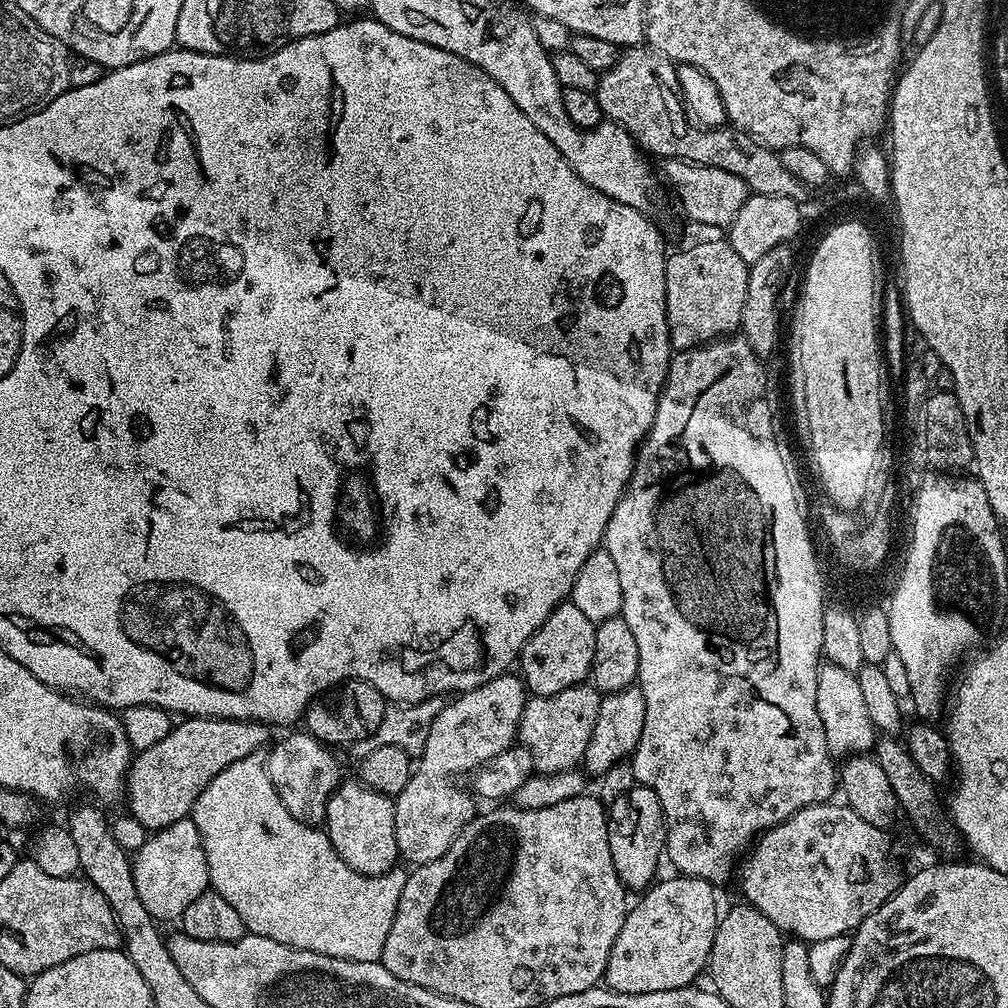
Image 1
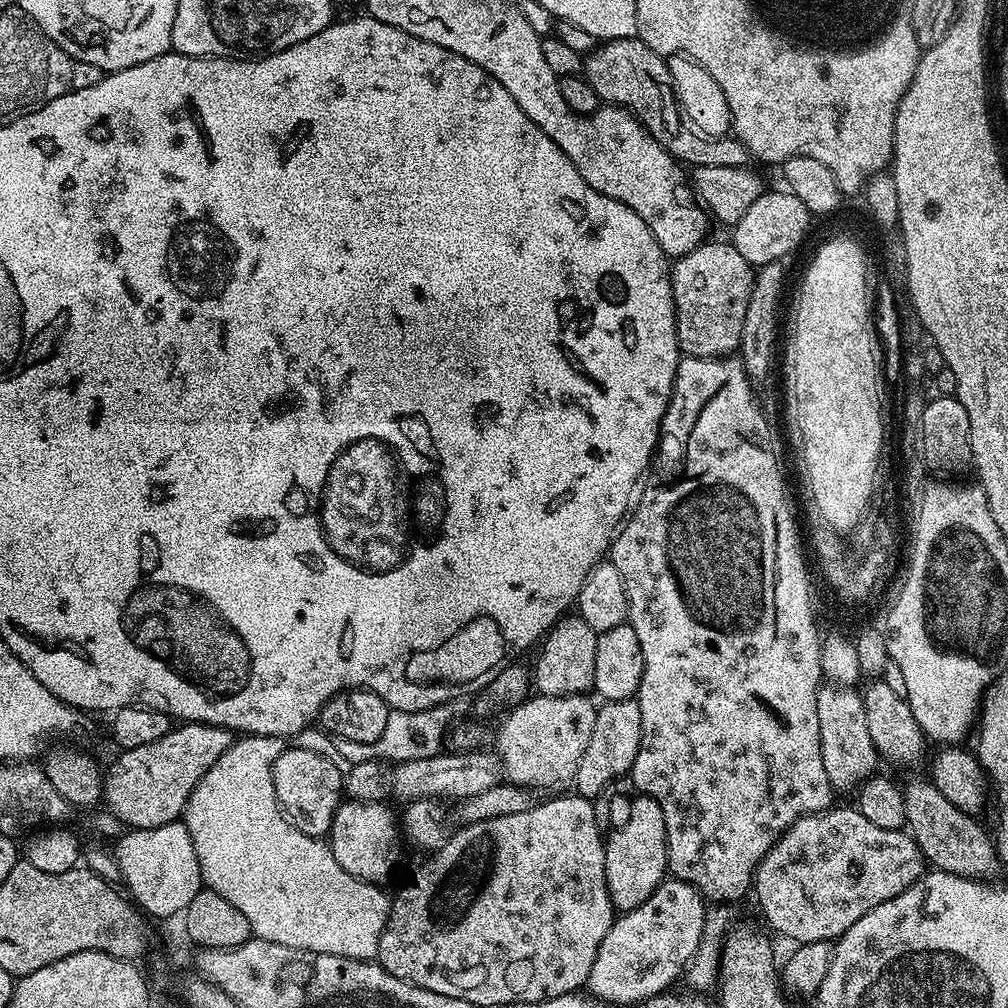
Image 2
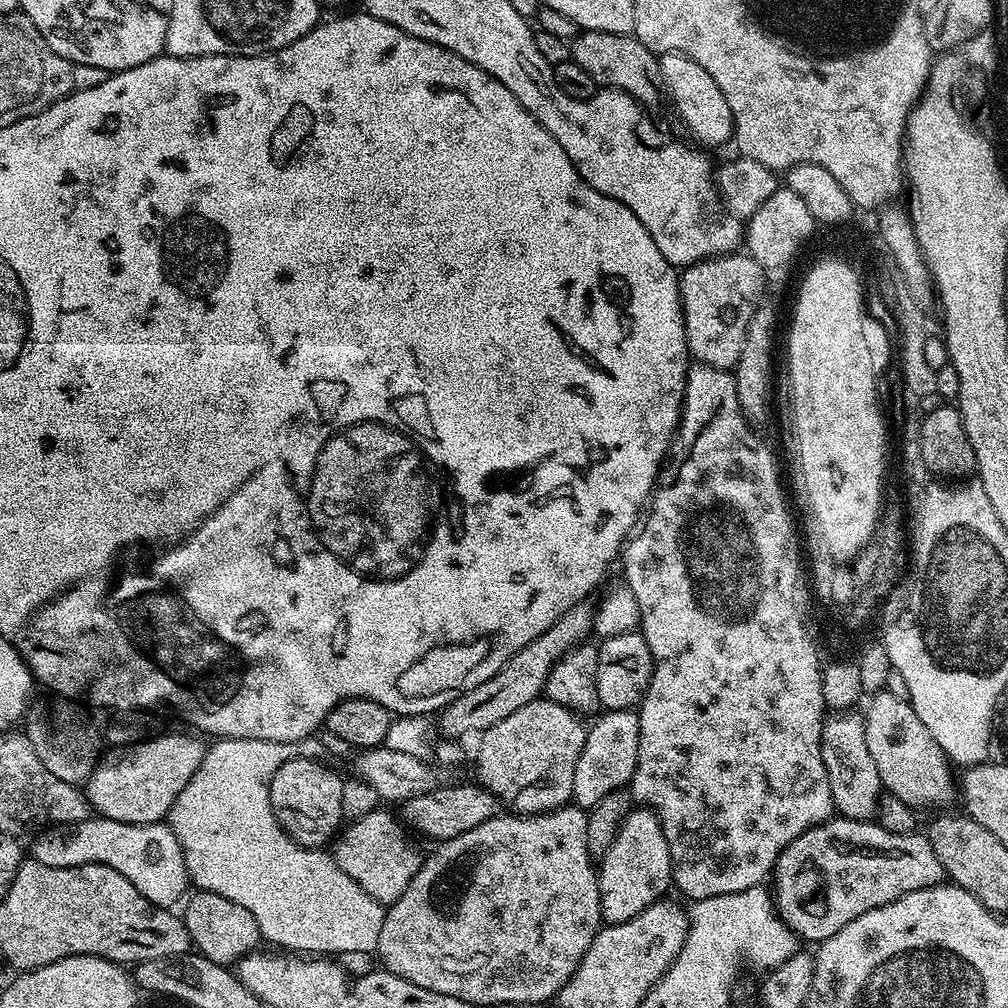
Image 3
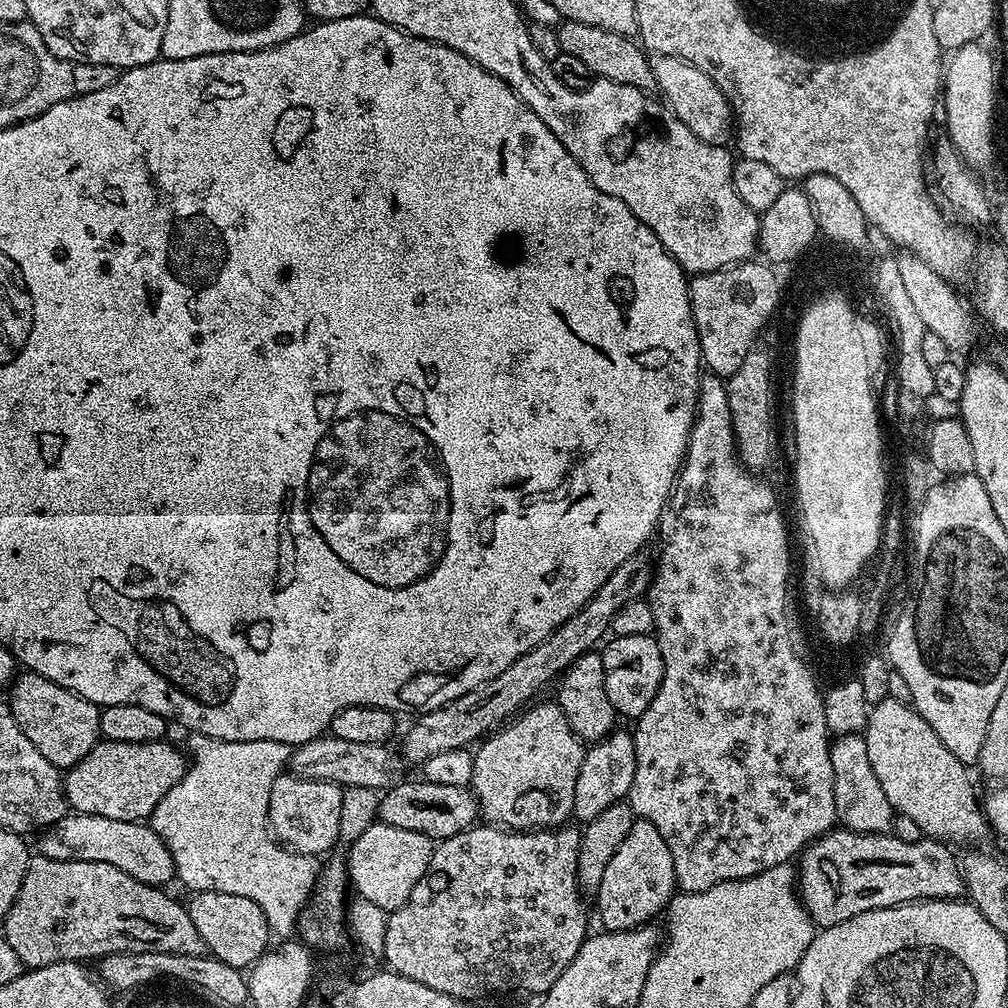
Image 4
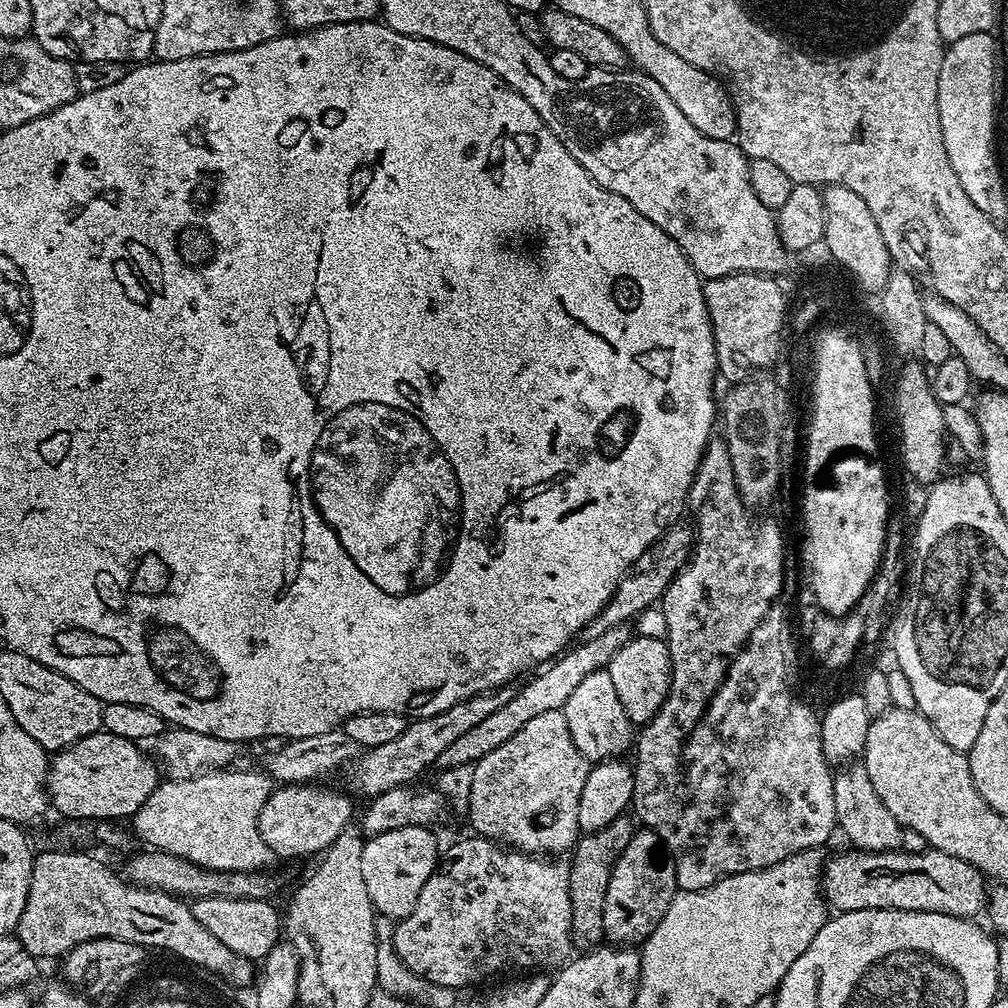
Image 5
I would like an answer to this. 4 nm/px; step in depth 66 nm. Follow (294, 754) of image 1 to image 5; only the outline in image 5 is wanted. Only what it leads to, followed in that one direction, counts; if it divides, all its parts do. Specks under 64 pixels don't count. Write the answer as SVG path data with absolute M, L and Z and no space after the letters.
M312 782L285 784L277 787L266 798L266 806L262 806L262 814L258 814L258 834L262 834L262 842L266 842L273 857L312 855L315 857L317 854L323 853L325 848L329 848L334 842L334 838L338 838L338 834L342 834L342 830L353 819L352 803L354 800L351 795L345 794L343 791L341 791L342 793L331 792L328 788L316 787L320 786Z

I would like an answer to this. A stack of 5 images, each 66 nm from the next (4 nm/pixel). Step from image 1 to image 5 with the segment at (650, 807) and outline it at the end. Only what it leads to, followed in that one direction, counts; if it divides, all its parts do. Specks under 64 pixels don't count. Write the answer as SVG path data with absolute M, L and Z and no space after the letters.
M636 830L630 838L630 844L622 850L620 856L616 860L616 865L612 868L610 874L610 882L606 889L605 909L602 913L602 926L604 927L603 939L612 946L640 946L648 939L650 934L654 934L654 926L658 926L658 922L662 922L662 914L666 914L666 910L670 910L670 902L675 898L678 889L676 887L676 871L672 865L672 858L668 855L664 844L658 838L656 832L647 830Z

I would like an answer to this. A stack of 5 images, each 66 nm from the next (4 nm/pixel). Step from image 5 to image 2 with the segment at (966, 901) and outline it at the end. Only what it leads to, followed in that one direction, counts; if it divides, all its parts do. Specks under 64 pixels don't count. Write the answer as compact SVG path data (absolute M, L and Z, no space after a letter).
M833 806L823 812L811 812L798 818L778 838L756 871L754 897L760 903L764 920L780 936L796 940L797 945L827 940L835 942L862 914L882 906L890 898L902 894L924 875L926 861L919 846L904 830L882 830L862 818L859 807Z

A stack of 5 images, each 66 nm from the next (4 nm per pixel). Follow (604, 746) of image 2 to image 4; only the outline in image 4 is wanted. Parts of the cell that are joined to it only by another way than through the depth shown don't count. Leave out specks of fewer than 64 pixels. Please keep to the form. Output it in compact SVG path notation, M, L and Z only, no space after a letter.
M613 730L602 740L597 740L585 751L582 770L578 770L578 782L574 785L574 806L572 816L587 822L597 818L598 814L606 810L607 807L614 806L615 803L623 801L627 797L630 786L634 782L634 766L636 765L636 747L632 741L633 733Z

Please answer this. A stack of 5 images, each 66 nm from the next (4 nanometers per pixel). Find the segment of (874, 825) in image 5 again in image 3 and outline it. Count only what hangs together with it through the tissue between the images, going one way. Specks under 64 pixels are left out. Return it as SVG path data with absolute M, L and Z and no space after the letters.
M836 710L825 715L822 726L822 762L830 778L833 809L847 820L872 820L880 804L882 785L878 766L866 746L864 717L856 710Z

